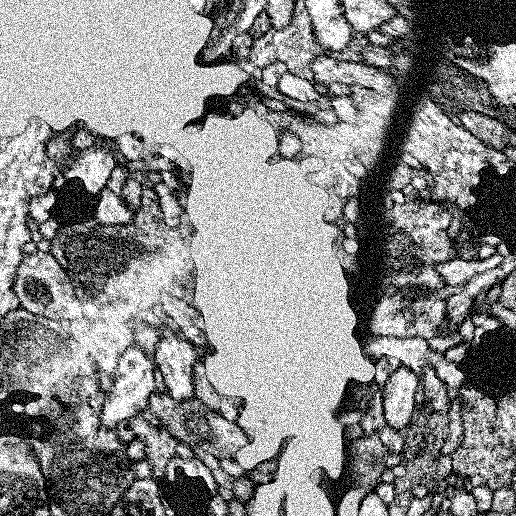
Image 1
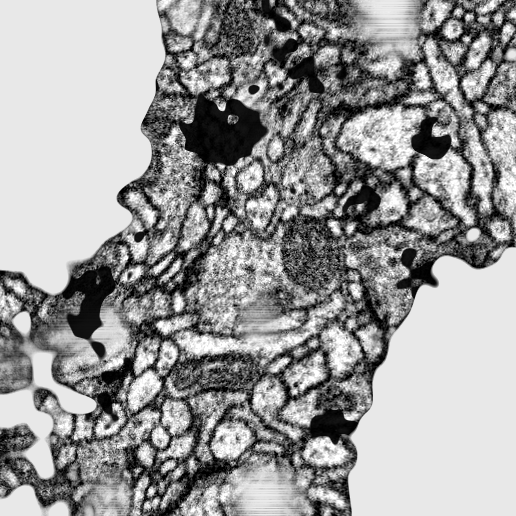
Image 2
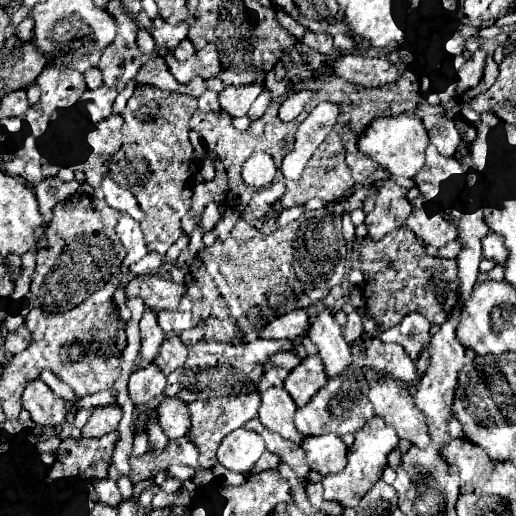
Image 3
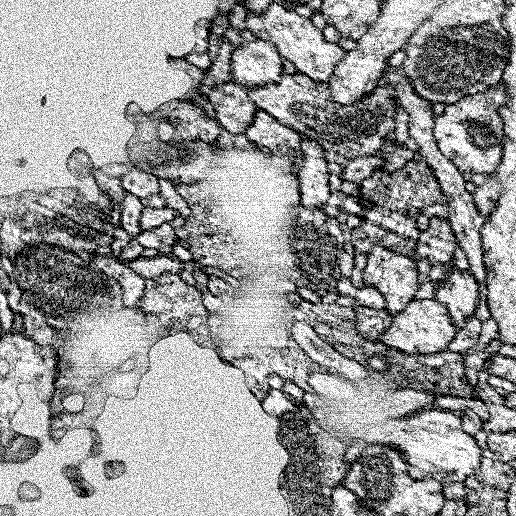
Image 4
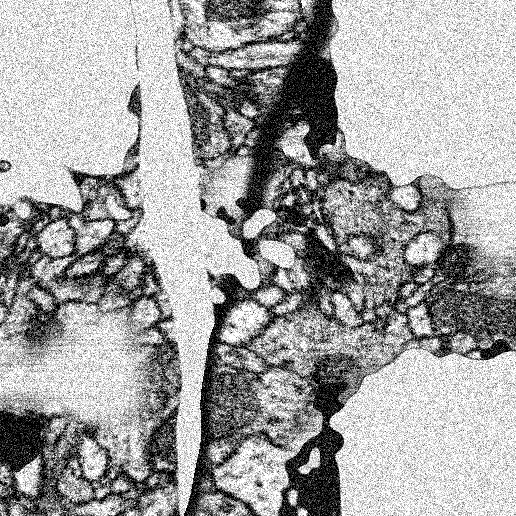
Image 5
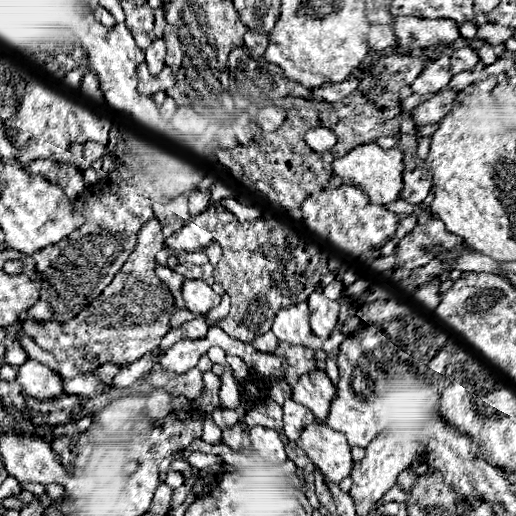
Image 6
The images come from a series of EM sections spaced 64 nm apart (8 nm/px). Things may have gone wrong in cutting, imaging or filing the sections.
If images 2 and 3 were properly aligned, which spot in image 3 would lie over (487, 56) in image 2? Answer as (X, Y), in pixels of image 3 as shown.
(487, 70)

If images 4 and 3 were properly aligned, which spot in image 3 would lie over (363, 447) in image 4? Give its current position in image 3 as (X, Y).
(302, 25)

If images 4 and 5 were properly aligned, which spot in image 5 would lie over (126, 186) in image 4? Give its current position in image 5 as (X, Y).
(138, 325)

